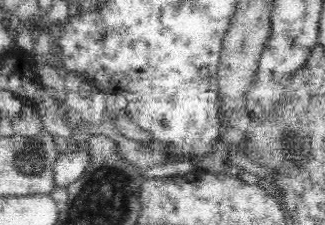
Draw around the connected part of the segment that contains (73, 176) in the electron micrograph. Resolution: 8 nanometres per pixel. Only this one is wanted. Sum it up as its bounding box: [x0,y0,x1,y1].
[53,143,89,187]

